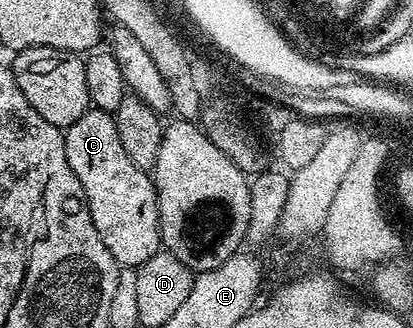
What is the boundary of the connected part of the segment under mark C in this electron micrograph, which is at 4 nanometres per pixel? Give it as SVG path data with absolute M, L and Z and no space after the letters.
M89 108L73 125L66 127L65 156L69 160L69 168L81 180L83 191L87 197L87 207L93 216L93 224L105 240L105 248L113 256L113 260L123 268L137 268L149 260L161 249L161 235L159 233L159 197L155 191L155 183L148 171L137 168L133 160L125 153L121 145L121 136L117 136L117 124L114 117L106 110Z

